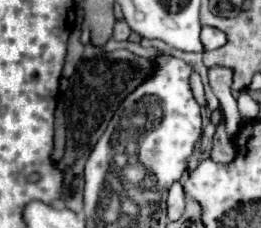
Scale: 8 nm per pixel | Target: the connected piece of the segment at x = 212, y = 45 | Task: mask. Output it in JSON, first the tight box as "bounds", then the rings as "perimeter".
{"bounds":[201,26,227,50],"perimeter":[[[203,26],[201,28],[201,44],[205,50],[215,50],[215,48],[221,48],[223,44],[227,42],[225,34],[217,28],[211,28],[211,26]]]}

